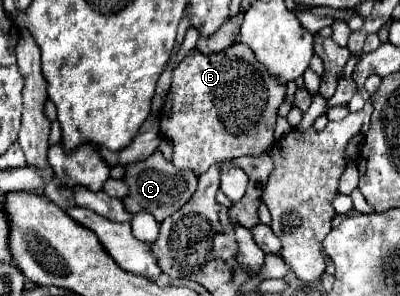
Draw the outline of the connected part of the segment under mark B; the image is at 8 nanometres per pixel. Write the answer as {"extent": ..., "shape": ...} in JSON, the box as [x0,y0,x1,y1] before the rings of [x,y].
{"extent":[159,43,287,175],"shape":[[[233,43],[221,53],[201,55],[197,49],[191,49],[185,59],[173,69],[173,81],[167,95],[167,101],[159,115],[159,125],[163,137],[173,143],[173,159],[177,169],[191,169],[195,175],[203,175],[211,163],[223,159],[237,159],[245,155],[263,155],[275,143],[275,121],[277,109],[285,101],[287,87],[279,83],[275,75],[259,63],[253,51],[243,43]]]}

